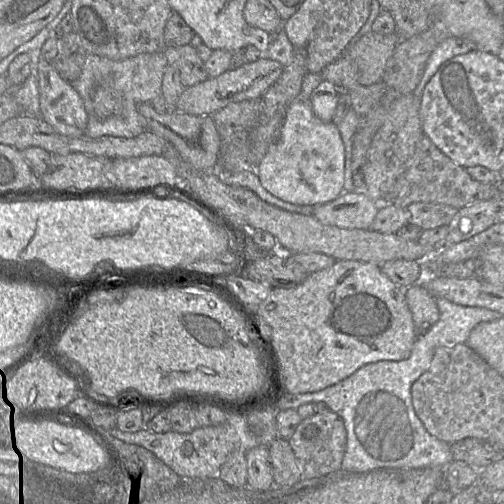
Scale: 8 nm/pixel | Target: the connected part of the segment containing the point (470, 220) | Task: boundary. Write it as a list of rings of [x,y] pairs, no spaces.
[[[492,199],[477,201],[458,210],[447,225],[445,245],[467,240],[496,223],[498,206]]]

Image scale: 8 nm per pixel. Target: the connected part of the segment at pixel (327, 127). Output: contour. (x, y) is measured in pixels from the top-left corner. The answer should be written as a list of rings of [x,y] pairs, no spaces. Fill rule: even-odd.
[[[295,99],[286,110],[278,139],[256,166],[256,173],[267,191],[292,204],[318,206],[336,199],[344,192],[344,145],[337,126],[317,118],[309,100]]]

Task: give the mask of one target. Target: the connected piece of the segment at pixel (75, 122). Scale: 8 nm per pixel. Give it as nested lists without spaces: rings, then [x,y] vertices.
[[[42,57],[38,74],[40,117],[61,135],[83,136],[88,114],[78,92],[60,76],[52,62]]]

